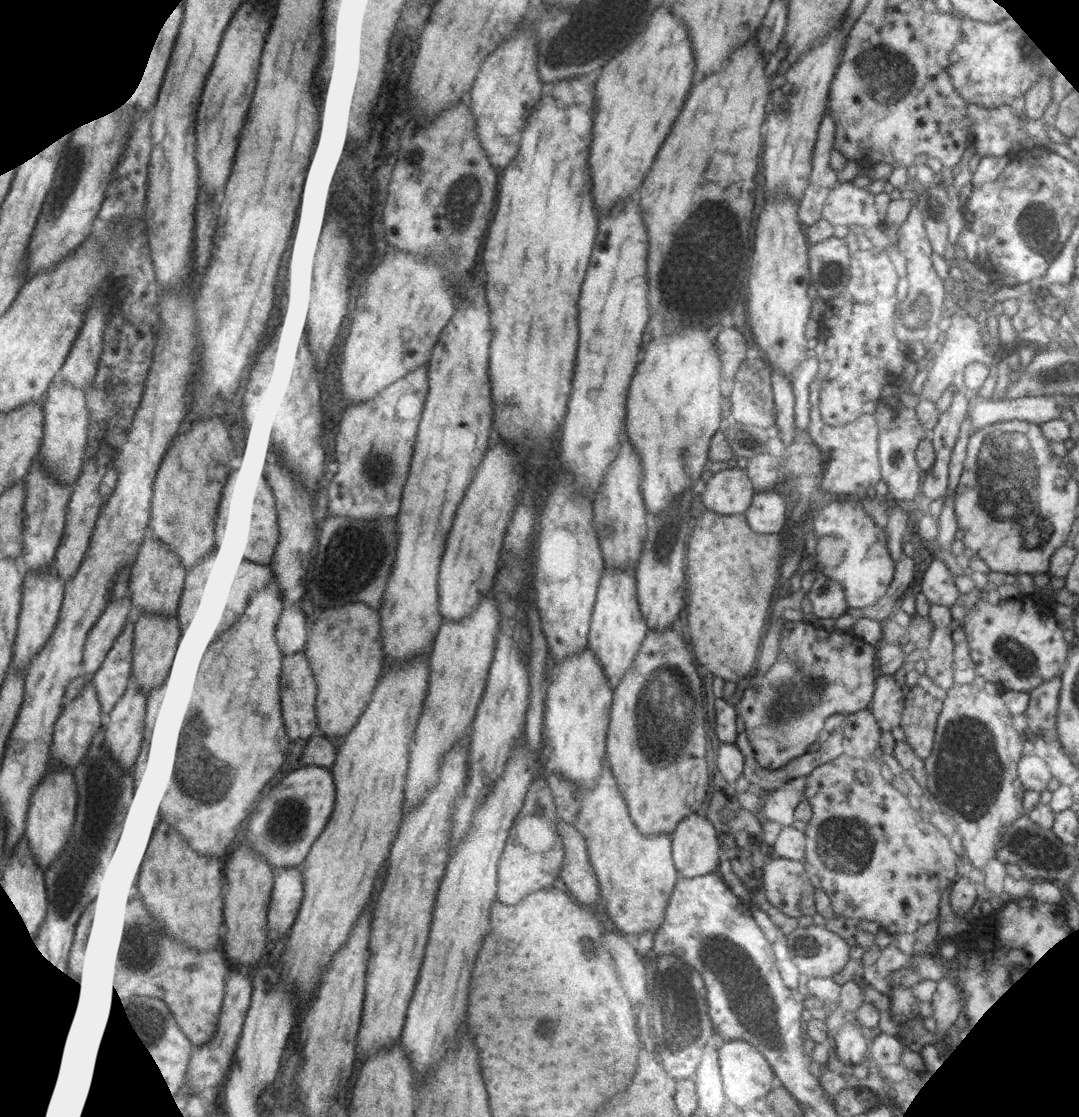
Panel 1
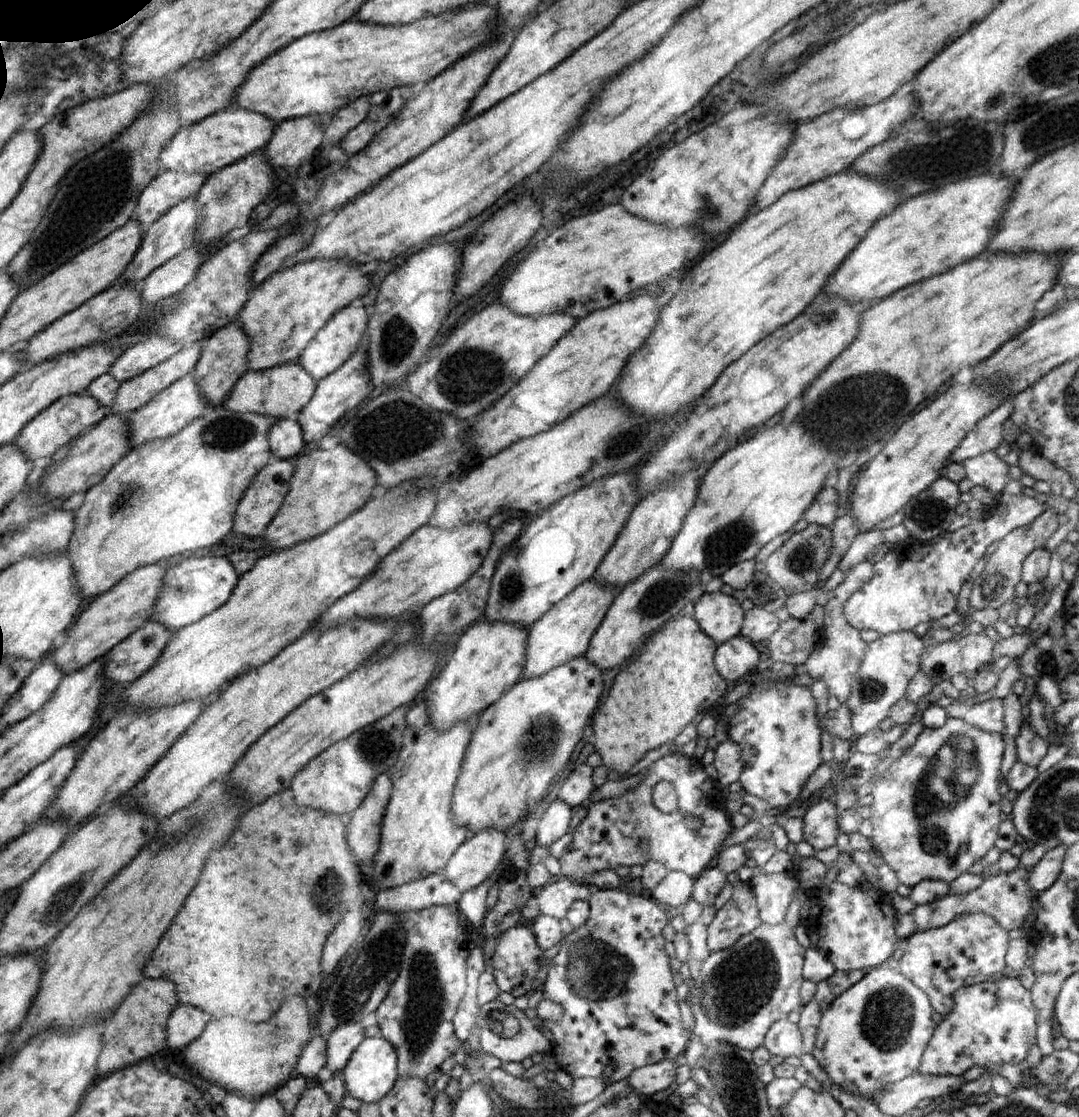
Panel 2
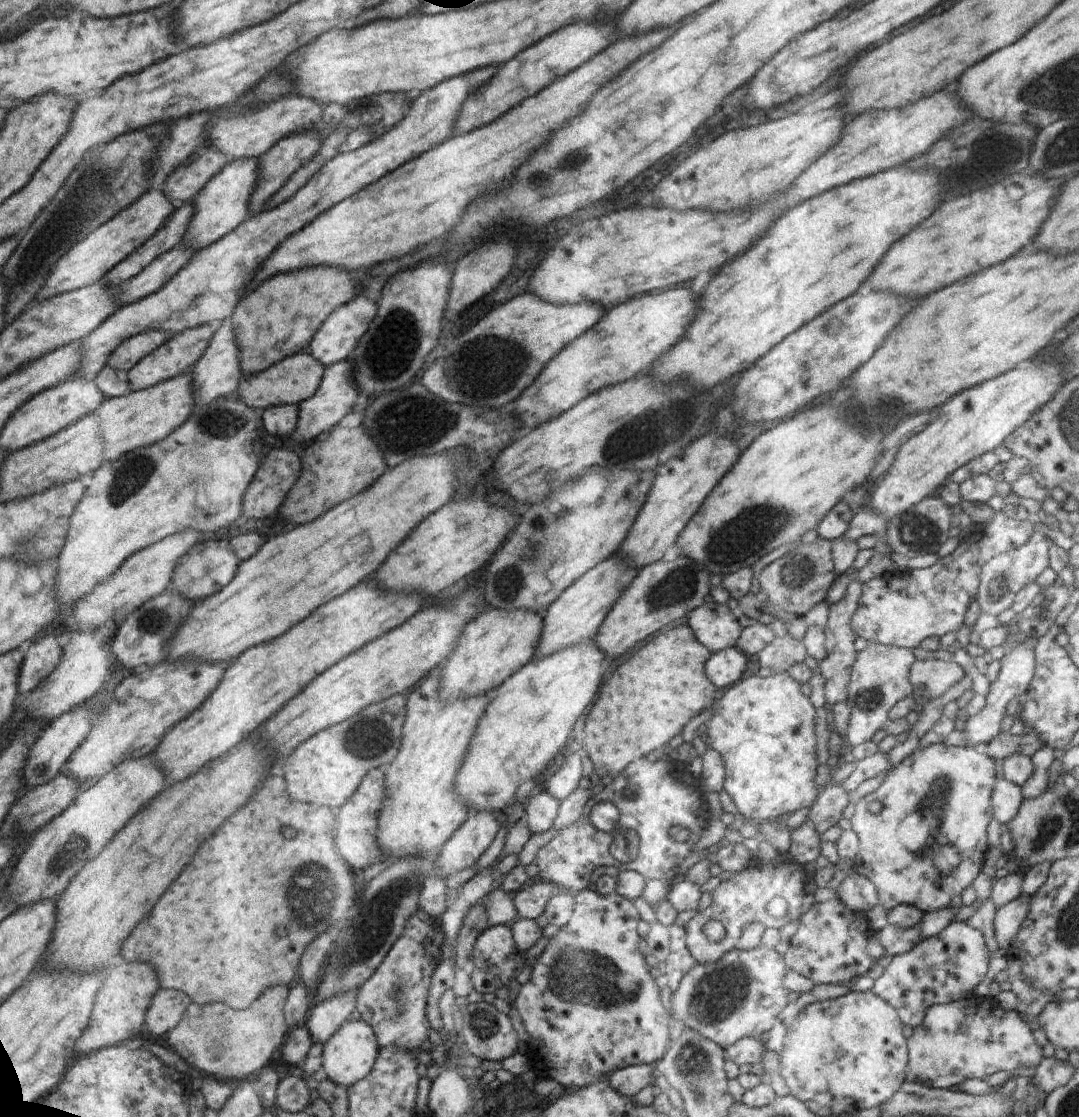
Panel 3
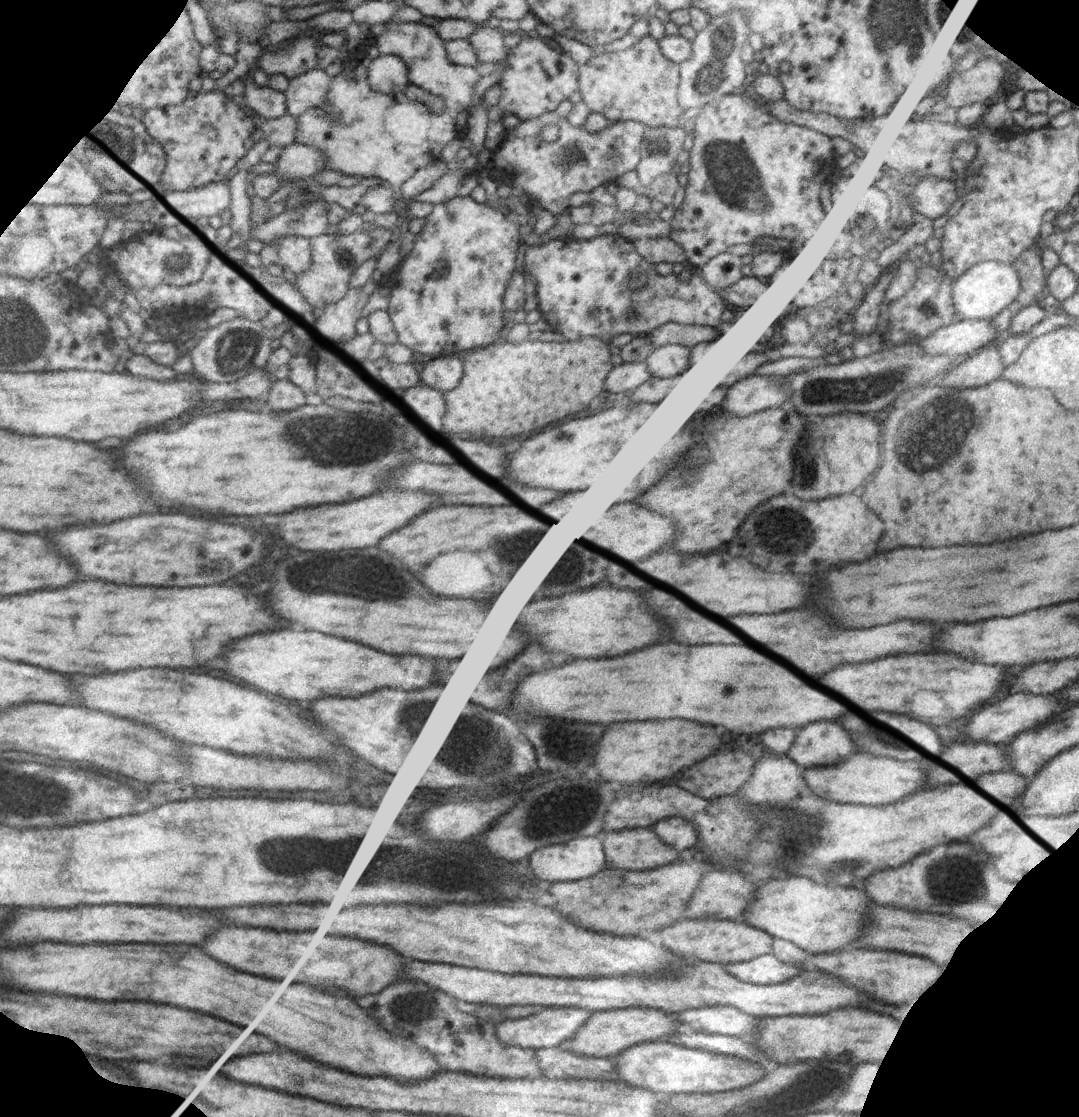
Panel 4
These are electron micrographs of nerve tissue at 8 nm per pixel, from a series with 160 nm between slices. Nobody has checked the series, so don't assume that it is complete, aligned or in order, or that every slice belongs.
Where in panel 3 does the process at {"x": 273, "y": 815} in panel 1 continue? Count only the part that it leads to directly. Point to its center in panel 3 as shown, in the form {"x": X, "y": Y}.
{"x": 211, "y": 567}

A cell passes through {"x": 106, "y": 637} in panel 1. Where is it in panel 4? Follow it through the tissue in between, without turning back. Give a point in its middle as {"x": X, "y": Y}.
{"x": 764, "y": 967}

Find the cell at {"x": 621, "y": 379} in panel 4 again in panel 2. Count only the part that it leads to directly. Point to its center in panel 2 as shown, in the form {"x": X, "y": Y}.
{"x": 575, "y": 791}

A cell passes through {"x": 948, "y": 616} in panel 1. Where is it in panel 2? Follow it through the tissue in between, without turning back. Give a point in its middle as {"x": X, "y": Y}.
{"x": 773, "y": 893}

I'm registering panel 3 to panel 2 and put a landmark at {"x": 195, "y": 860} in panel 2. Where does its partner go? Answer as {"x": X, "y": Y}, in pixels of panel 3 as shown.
{"x": 182, "y": 844}

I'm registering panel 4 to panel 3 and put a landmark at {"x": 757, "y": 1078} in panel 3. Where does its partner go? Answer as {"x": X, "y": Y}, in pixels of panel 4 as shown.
{"x": 667, "y": 10}

